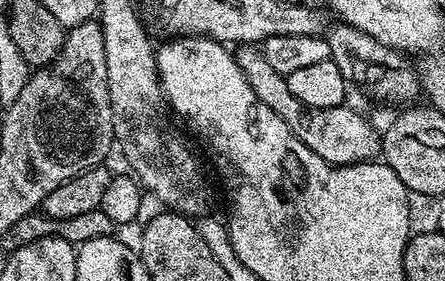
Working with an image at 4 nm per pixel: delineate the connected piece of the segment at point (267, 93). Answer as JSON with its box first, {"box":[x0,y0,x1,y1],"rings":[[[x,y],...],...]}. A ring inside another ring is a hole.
{"box":[236,47,379,164],"rings":[[[239,47],[236,59],[244,78],[248,78],[252,90],[256,90],[256,98],[260,98],[260,102],[264,102],[264,106],[268,106],[272,114],[280,114],[288,130],[292,130],[292,134],[296,134],[296,138],[300,138],[300,142],[304,142],[304,146],[312,150],[312,154],[320,154],[320,158],[324,158],[324,162],[329,164],[364,164],[373,161],[379,155],[379,129],[374,129],[356,109],[350,108],[351,106],[340,108],[304,106],[300,98],[293,96],[292,90],[288,90],[286,77],[272,70],[268,58],[264,58],[264,54],[257,47]]]}

